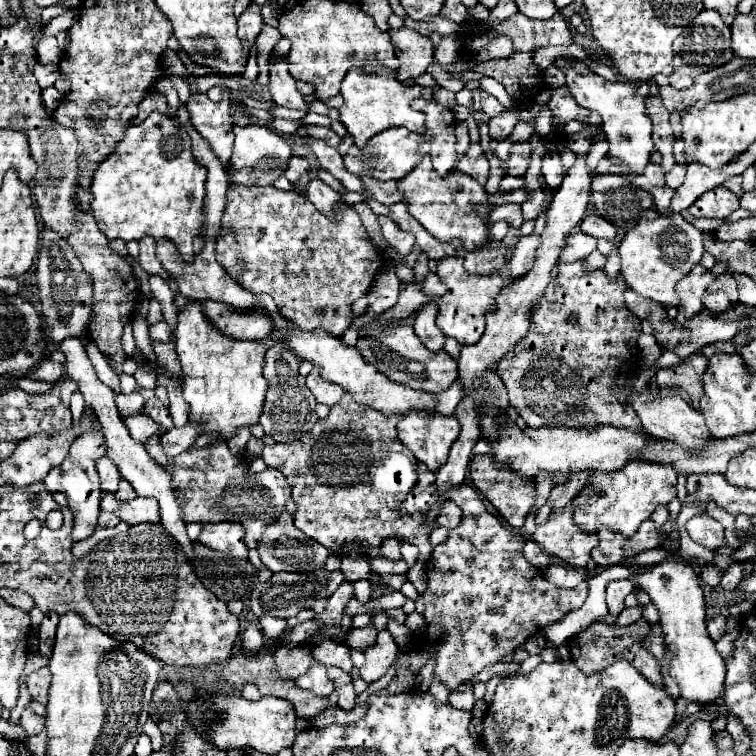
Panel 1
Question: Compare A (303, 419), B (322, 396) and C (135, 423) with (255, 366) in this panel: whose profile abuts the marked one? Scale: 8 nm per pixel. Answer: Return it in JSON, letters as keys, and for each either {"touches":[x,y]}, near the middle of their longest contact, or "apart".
{"A":{"touches":[267,383]},"B":"apart","C":"apart"}

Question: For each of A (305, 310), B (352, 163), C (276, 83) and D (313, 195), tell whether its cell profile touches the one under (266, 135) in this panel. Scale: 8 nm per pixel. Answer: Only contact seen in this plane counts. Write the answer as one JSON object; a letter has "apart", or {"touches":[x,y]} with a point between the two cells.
{"A":{"touches":[237,184]},"B":"apart","C":"apart","D":"apart"}

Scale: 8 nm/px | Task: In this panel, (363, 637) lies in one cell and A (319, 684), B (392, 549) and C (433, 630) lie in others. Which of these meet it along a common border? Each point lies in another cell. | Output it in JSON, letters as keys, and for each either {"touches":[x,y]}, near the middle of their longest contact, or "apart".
{"A":"apart","B":"apart","C":"apart"}

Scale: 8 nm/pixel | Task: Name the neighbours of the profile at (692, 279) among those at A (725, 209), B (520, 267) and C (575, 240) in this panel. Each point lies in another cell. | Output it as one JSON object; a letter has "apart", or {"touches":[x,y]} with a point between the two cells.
{"A":"apart","B":"apart","C":"apart"}

